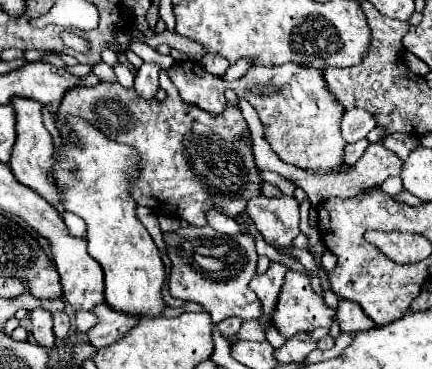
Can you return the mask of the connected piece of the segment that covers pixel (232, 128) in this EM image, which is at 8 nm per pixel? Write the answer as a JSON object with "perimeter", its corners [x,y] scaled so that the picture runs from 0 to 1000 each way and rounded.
{"perimeter":[[[382,190],[373,195],[373,238],[387,249],[387,271],[368,276],[359,266],[331,271],[308,244],[294,244],[275,222],[234,222],[225,233],[183,233],[150,255],[141,287],[132,293],[137,320],[188,314],[215,341],[225,341],[248,374],[266,385],[285,385],[308,396],[326,417],[326,482],[308,509],[308,537],[322,558],[345,558],[368,575],[396,575],[414,596],[438,602],[442,612],[479,612],[484,569],[507,569],[530,591],[572,591],[567,564],[572,542],[604,531],[604,472],[590,444],[590,423],[581,396],[563,379],[576,369],[576,341],[558,309],[553,287],[525,282],[525,293],[507,314],[488,314],[488,304],[470,304],[442,282],[428,282],[410,238],[396,228]]]}

